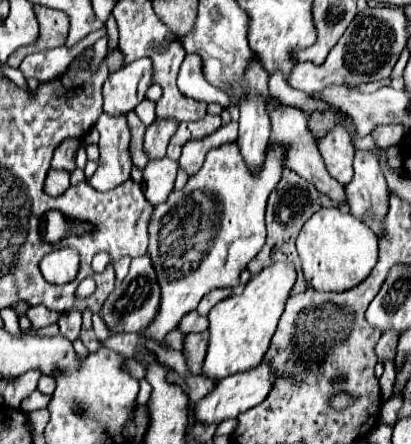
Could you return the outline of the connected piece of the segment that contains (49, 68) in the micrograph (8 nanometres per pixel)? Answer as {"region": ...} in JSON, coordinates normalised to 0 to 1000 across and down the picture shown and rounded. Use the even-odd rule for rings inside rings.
{"region":[[[258,63],[234,68],[224,77],[214,77],[209,86],[200,86],[190,99],[180,99],[175,108],[146,104],[131,113],[102,113],[102,117],[83,117],[73,126],[63,126],[49,144],[49,162],[58,167],[58,176],[88,176],[88,180],[122,180],[141,167],[151,167],[165,144],[204,113],[229,104],[229,95],[238,86],[248,86],[258,77]]]}

